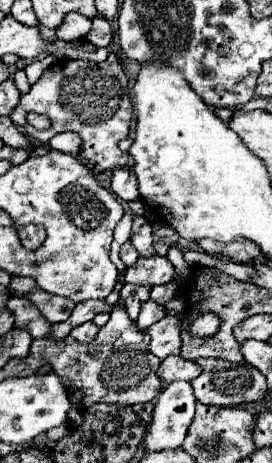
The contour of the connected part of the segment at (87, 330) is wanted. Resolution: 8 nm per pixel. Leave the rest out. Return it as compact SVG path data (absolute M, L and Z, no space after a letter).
M86 322L86 324L80 324L80 326L76 326L76 330L72 330L72 338L74 340L78 340L78 342L92 342L94 338L96 338L96 334L98 334L98 326L94 324L94 322Z

